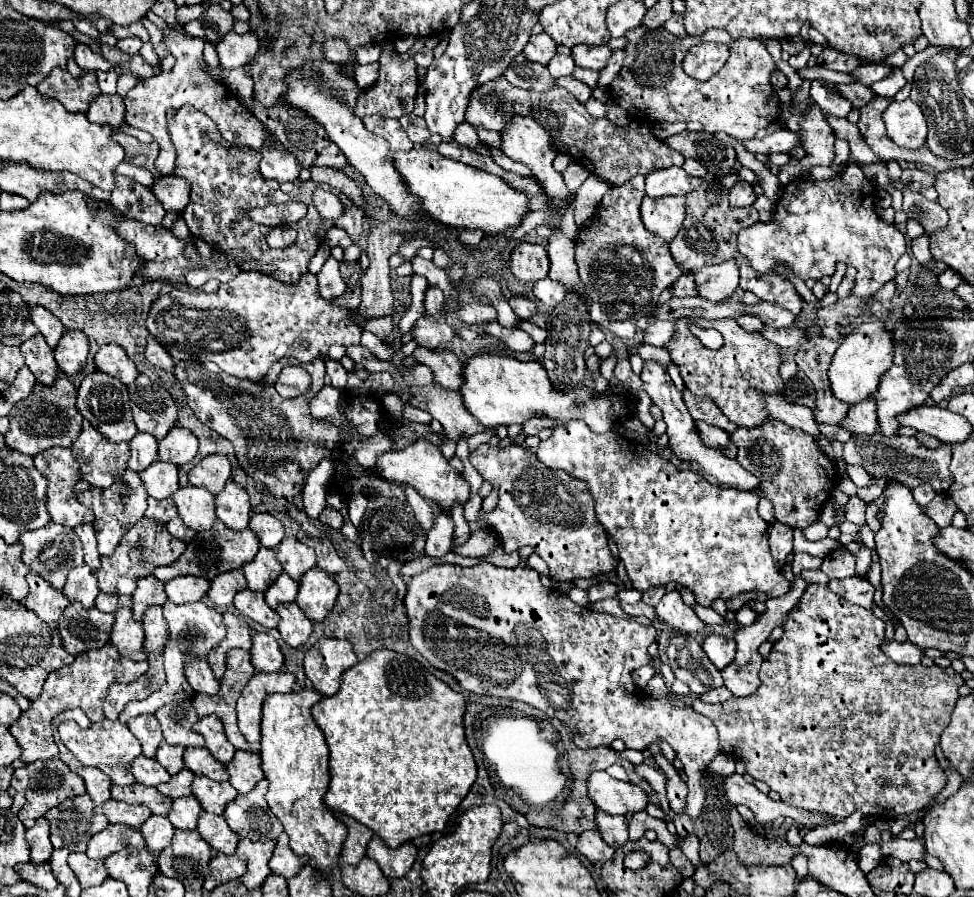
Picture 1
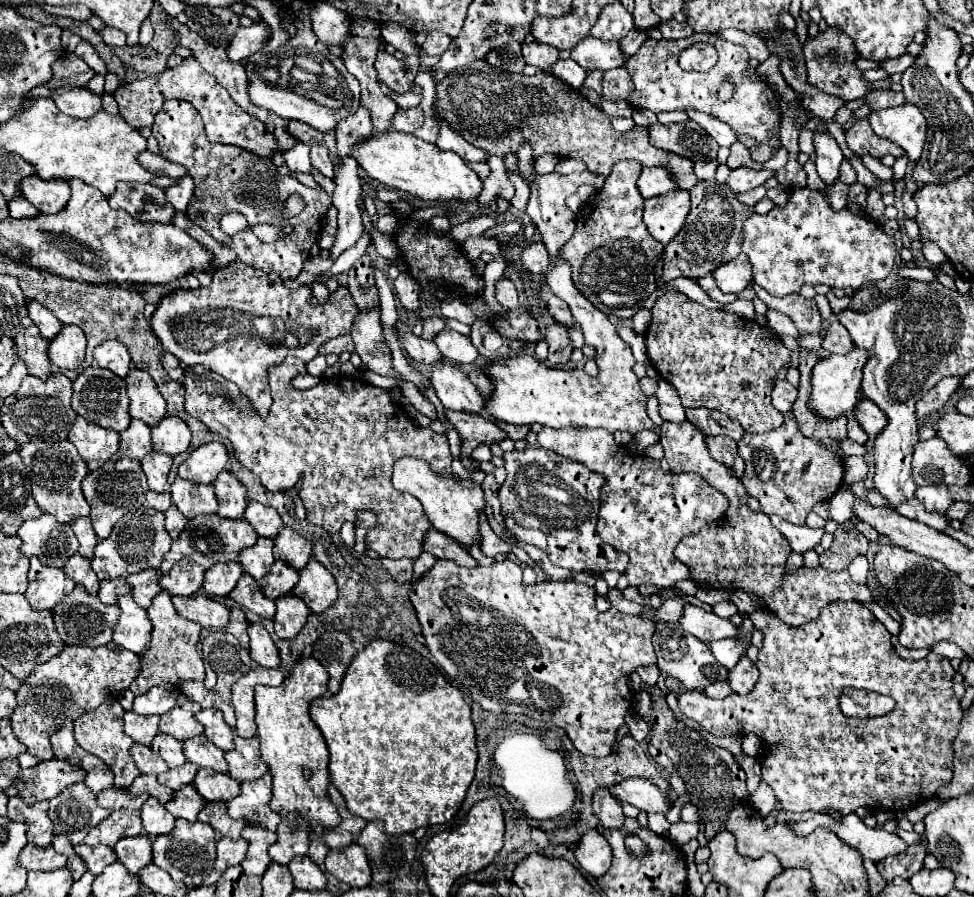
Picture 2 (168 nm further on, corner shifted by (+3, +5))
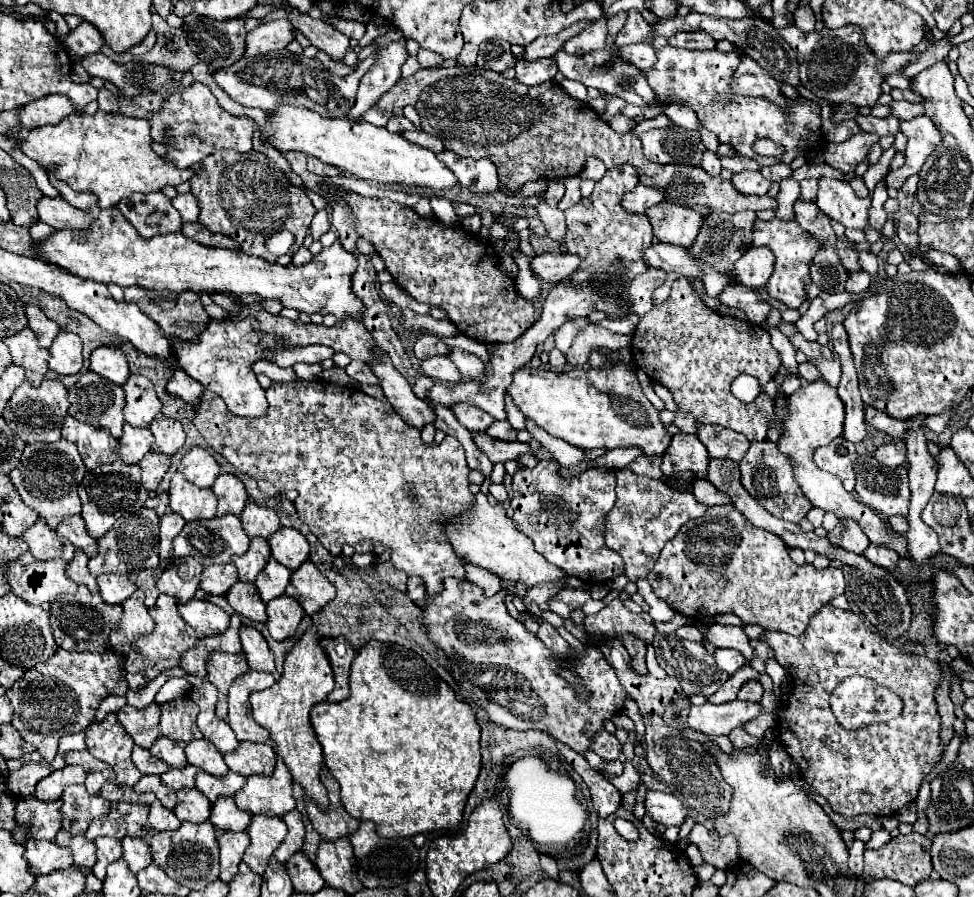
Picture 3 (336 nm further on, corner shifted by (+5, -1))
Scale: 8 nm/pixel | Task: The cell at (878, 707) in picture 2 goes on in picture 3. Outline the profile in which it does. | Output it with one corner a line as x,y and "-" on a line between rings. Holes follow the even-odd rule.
852,676
852,678
842,680
842,684
838,684
838,688
830,696
830,706
832,706
832,712
838,718
838,722
850,730
862,728
872,722
892,720
902,712
902,700
892,690
878,686
874,680
862,678
862,676

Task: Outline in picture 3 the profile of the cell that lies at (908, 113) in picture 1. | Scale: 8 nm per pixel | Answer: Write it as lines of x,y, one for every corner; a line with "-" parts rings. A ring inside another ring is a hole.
918,116
914,120
904,120
900,130
908,136
908,148
906,148
906,164
898,170
890,170
886,176
888,188
900,188
902,182
918,174
926,162
926,158
936,150
936,146
942,144
942,134
934,126
934,122
928,116

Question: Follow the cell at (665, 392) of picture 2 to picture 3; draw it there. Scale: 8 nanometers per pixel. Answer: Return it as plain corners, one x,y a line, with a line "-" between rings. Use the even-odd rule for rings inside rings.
676,412
676,420
674,424
682,430
682,432
696,432
698,428
698,422
692,414
686,414
686,412

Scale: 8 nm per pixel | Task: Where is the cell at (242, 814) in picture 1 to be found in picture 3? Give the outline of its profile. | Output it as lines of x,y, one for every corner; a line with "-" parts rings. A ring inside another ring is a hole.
276,756
276,768
270,776
248,776
246,786
234,794
234,800
240,808
246,808
252,814
282,818
286,812
294,810
292,776
282,758

